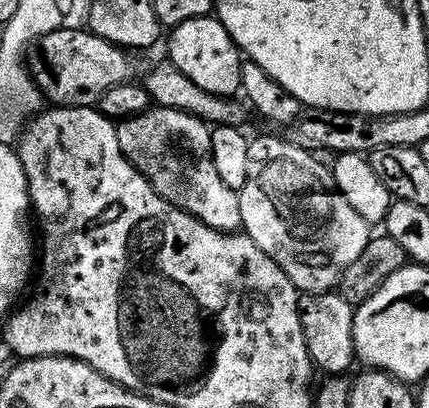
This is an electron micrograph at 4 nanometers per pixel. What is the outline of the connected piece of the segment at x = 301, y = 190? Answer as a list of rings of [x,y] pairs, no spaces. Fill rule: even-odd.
[[[270,134],[251,137],[248,141],[248,180],[244,180],[244,188],[238,191],[241,229],[254,241],[256,248],[280,264],[288,280],[302,292],[329,291],[344,268],[364,252],[364,244],[372,237],[371,223],[358,215],[338,192],[331,167],[314,158],[317,157],[311,151],[296,148],[296,144],[286,141],[285,137],[273,138]]]

